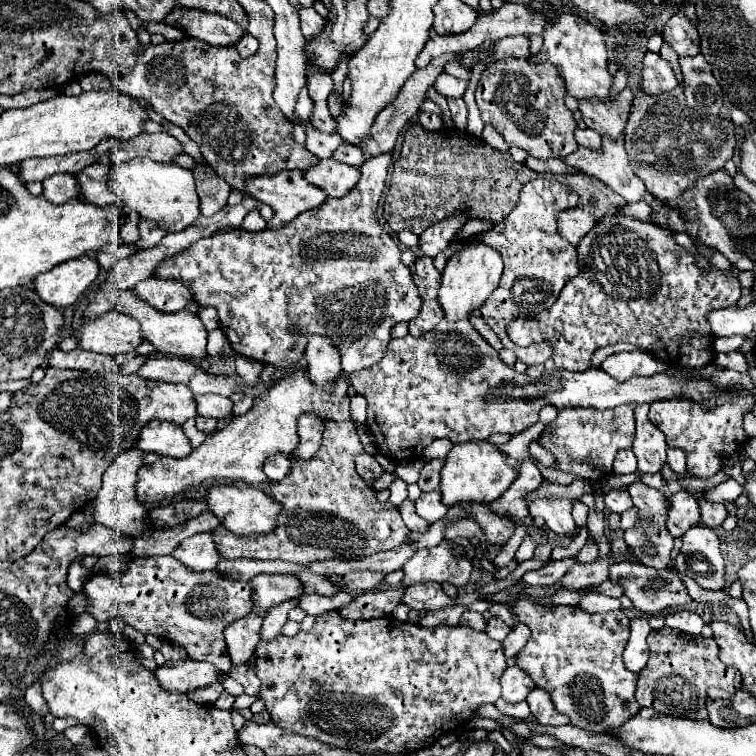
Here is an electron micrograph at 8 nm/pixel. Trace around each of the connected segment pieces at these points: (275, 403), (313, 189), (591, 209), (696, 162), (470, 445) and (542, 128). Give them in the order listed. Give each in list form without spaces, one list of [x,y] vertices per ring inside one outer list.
[[[298,368],[292,370],[288,374],[284,374],[274,386],[268,388],[268,392],[262,392],[254,398],[254,406],[242,414],[242,416],[234,416],[222,430],[214,432],[212,436],[208,436],[196,450],[192,450],[186,458],[158,458],[154,464],[144,464],[138,468],[138,500],[140,502],[148,502],[148,504],[156,504],[162,502],[166,498],[172,498],[180,492],[186,492],[194,486],[200,486],[206,480],[242,480],[246,484],[252,486],[262,486],[264,482],[272,484],[266,474],[262,472],[262,464],[270,454],[278,454],[278,452],[292,452],[298,446],[298,430],[296,430],[296,422],[302,414],[316,414],[322,420],[352,420],[350,418],[350,398],[346,396],[346,390],[350,386],[348,374],[340,372],[340,378],[336,382],[326,382],[326,384],[314,384],[308,376],[306,370]]]
[[[284,170],[274,176],[260,176],[260,178],[248,178],[248,192],[262,204],[268,204],[276,214],[268,223],[268,228],[276,229],[296,218],[296,214],[302,214],[304,210],[312,210],[322,206],[328,200],[328,194],[320,190],[318,186],[312,186],[298,170]]]
[[[562,174],[556,176],[560,182],[568,182],[572,190],[578,190],[582,204],[576,206],[576,210],[564,210],[558,218],[560,236],[566,238],[572,246],[576,246],[584,234],[592,230],[594,224],[600,222],[602,216],[618,214],[626,200],[610,190],[606,184],[602,184],[598,178],[586,176],[586,174]]]
[[[682,88],[660,96],[640,92],[634,100],[624,138],[634,174],[640,176],[646,188],[662,202],[680,198],[698,178],[720,170],[732,158],[738,142],[732,120],[712,114],[700,116],[686,104]]]
[[[488,440],[454,444],[454,448],[446,456],[446,464],[440,474],[442,474],[440,492],[442,502],[446,506],[454,506],[466,500],[480,500],[480,502],[498,500],[508,490],[508,486],[518,478],[518,472],[506,462],[504,452],[500,452],[498,446],[494,446]]]
[[[500,60],[498,64],[492,64],[482,72],[476,88],[476,106],[480,110],[480,118],[484,120],[484,124],[494,126],[494,130],[502,134],[502,138],[510,146],[518,146],[526,150],[530,156],[540,160],[566,158],[578,148],[578,144],[574,140],[576,120],[572,118],[572,112],[564,106],[564,94],[566,94],[564,80],[550,62],[536,64],[530,60],[516,60],[512,62],[512,66],[506,66],[506,62]]]

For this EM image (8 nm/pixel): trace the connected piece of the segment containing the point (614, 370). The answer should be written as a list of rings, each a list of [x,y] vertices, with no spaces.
[[[638,350],[610,354],[600,364],[600,368],[618,382],[624,382],[632,376],[652,376],[652,374],[666,370],[666,366],[662,362],[656,362],[656,358],[652,358],[650,354],[638,352]]]

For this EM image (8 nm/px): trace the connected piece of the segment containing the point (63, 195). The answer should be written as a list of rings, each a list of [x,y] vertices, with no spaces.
[[[56,174],[44,180],[44,192],[46,198],[50,198],[52,204],[62,204],[72,198],[80,198],[76,178],[72,174]]]

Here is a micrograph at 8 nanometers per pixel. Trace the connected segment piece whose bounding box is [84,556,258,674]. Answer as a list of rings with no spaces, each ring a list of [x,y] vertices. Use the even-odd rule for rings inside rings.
[[[172,556],[134,558],[124,576],[94,574],[84,584],[84,590],[90,600],[88,612],[98,622],[120,616],[138,632],[178,644],[190,658],[210,662],[222,674],[228,674],[232,668],[222,634],[224,628],[238,618],[258,612],[252,602],[250,582],[238,582],[220,572],[194,572]]]

